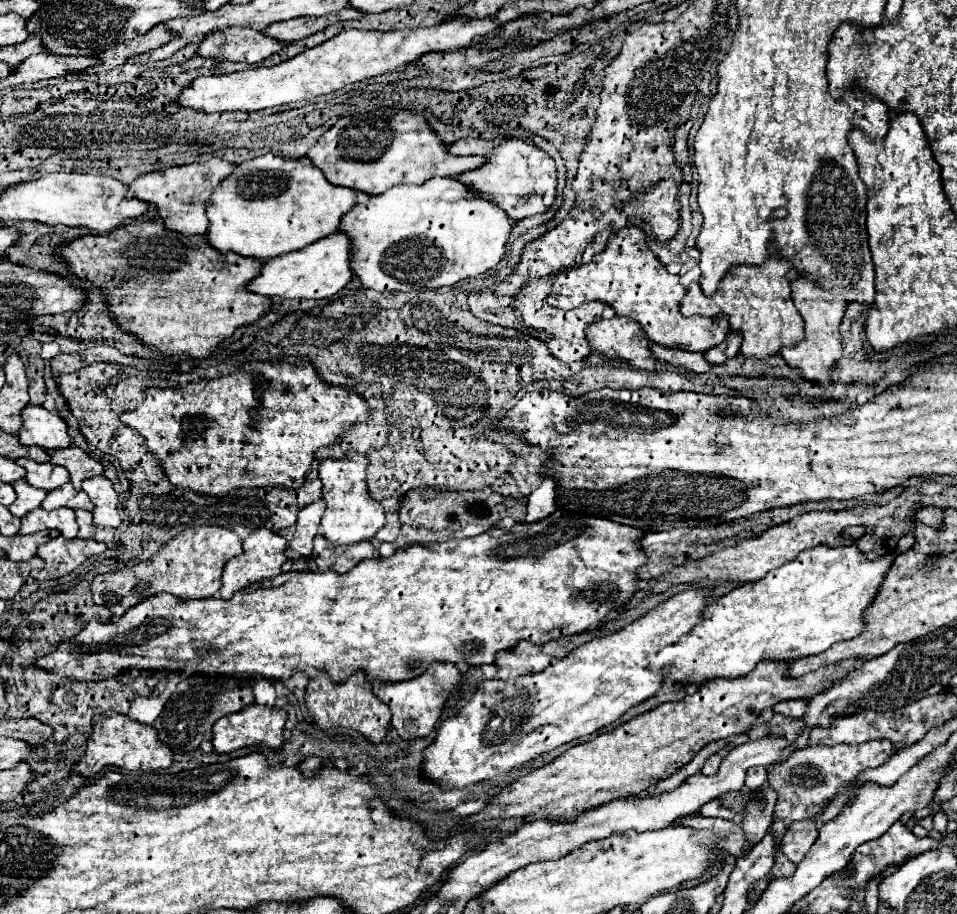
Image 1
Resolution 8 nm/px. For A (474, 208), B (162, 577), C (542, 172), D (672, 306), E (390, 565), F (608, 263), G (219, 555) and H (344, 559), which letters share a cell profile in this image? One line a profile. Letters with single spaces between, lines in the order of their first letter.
A
B G
C
D F
E
H

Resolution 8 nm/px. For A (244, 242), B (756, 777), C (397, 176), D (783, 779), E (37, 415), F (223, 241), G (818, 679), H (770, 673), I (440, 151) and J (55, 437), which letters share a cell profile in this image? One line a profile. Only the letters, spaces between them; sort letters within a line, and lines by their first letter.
A F
B
C I
D
E J
G H

